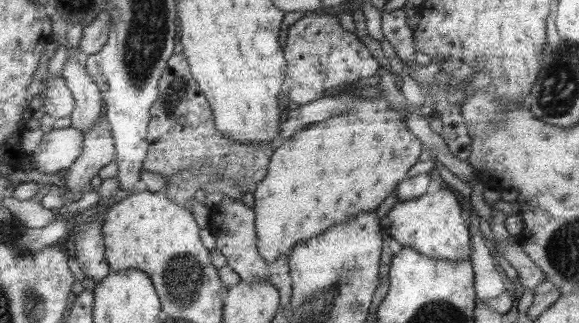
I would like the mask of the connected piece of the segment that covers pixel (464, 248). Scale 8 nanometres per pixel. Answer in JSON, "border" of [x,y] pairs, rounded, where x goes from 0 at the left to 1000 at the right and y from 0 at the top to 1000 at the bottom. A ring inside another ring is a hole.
{"border":[[[758,585],[750,601],[732,601],[703,625],[686,625],[658,675],[656,700],[663,703],[667,728],[682,752],[694,765],[705,762],[748,802],[812,805],[805,693],[794,669],[794,644],[784,601],[774,594],[774,585]]]}

